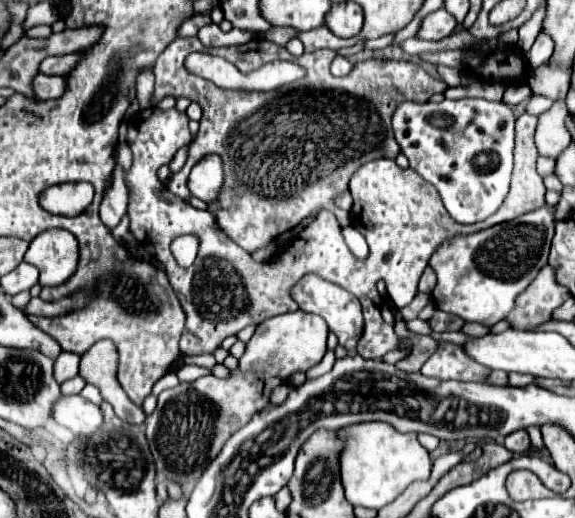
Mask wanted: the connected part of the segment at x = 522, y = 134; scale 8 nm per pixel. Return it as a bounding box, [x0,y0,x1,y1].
[126,106,544,358]

